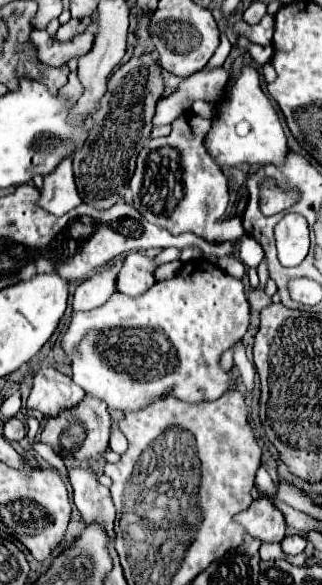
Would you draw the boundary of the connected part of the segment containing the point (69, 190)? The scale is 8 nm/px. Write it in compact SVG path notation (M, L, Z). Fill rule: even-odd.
M71 158L61 162L61 166L57 166L57 170L45 176L43 180L45 180L45 188L41 188L41 208L45 208L47 212L55 216L63 216L83 202L75 186Z

